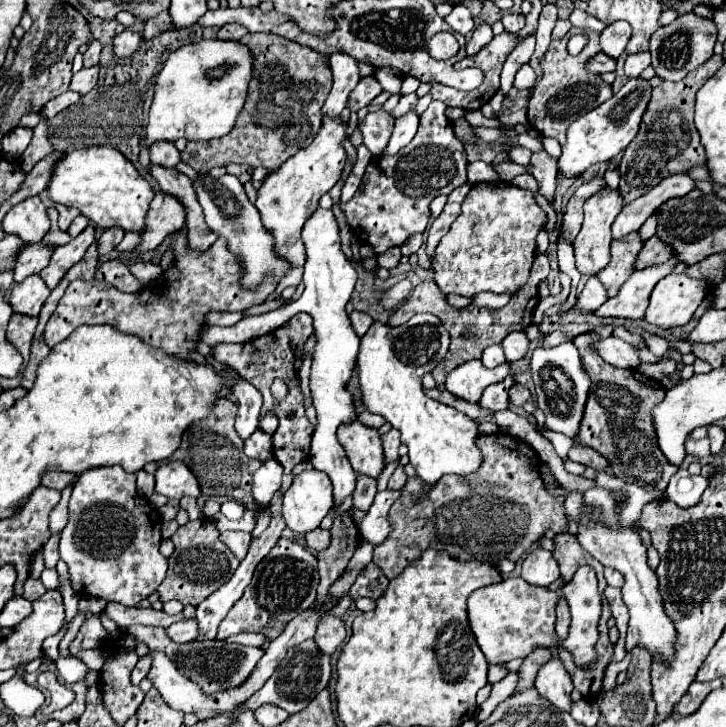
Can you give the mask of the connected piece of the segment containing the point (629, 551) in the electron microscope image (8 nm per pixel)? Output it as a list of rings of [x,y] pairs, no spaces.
[[[602,525],[596,527],[578,527],[578,543],[592,555],[596,557],[602,565],[614,567],[620,571],[626,579],[622,587],[624,603],[630,609],[630,625],[628,625],[628,635],[626,635],[626,647],[632,649],[634,645],[646,647],[652,655],[660,653],[664,659],[670,659],[674,655],[674,641],[676,641],[676,629],[668,615],[664,613],[662,607],[662,597],[658,593],[658,579],[656,573],[648,567],[646,563],[646,547],[640,541],[638,533],[634,529],[620,529],[612,531]]]

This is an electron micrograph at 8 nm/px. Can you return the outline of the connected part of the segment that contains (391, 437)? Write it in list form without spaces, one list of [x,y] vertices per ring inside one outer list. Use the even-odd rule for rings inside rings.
[[[390,429],[388,433],[382,435],[382,447],[384,447],[384,455],[386,455],[386,463],[394,461],[398,457],[398,447],[400,447],[400,431],[398,429]]]

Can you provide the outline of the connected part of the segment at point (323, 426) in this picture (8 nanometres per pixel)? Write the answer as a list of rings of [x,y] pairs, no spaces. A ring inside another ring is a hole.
[[[316,209],[314,215],[304,225],[302,239],[304,239],[306,255],[308,255],[306,265],[304,265],[306,289],[302,297],[280,309],[246,317],[234,327],[206,327],[202,333],[202,341],[210,347],[218,343],[226,343],[226,341],[244,344],[273,333],[298,313],[308,313],[312,317],[316,347],[314,347],[312,369],[310,369],[310,391],[312,391],[312,405],[316,409],[318,423],[312,433],[310,459],[314,467],[320,467],[320,471],[324,471],[330,477],[332,487],[334,487],[334,501],[340,505],[356,487],[356,473],[352,471],[346,459],[346,453],[342,451],[342,445],[336,439],[338,427],[348,425],[356,419],[354,397],[346,389],[352,377],[352,371],[356,367],[356,357],[358,357],[358,335],[352,329],[352,323],[346,313],[346,303],[350,301],[350,295],[356,285],[356,269],[340,249],[340,231],[338,231],[338,223],[332,211]]]

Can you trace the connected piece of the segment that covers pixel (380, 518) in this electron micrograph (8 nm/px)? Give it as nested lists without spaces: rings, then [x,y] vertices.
[[[380,491],[374,499],[374,505],[370,507],[368,515],[362,519],[360,527],[360,535],[364,541],[378,545],[382,539],[386,539],[386,535],[390,532],[388,526],[388,509],[394,503],[394,499],[400,493],[392,493],[392,491]]]

